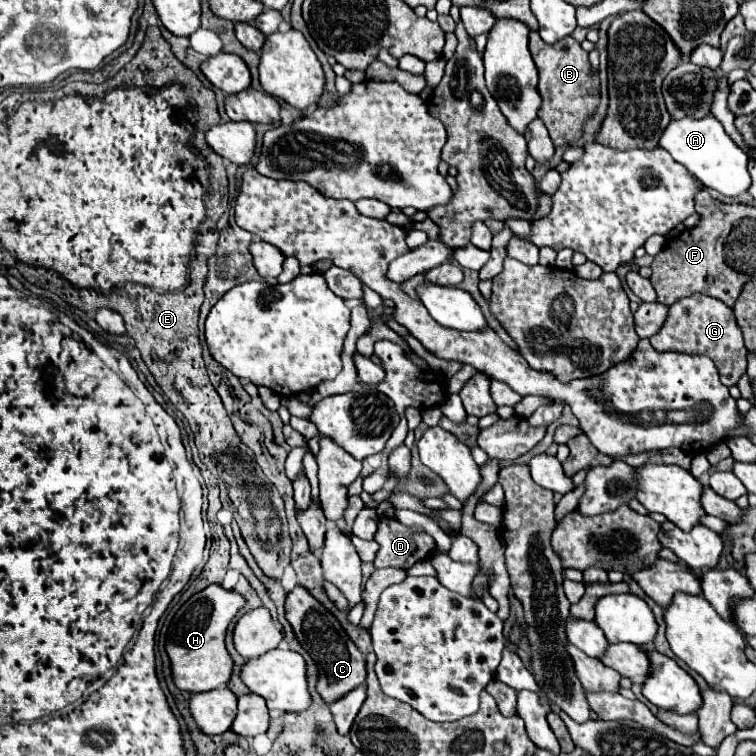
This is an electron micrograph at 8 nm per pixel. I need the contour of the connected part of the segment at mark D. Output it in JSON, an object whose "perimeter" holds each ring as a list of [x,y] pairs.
{"perimeter":[[[380,518],[374,540],[380,544],[374,568],[402,568],[408,570],[416,562],[426,560],[436,542],[422,526],[404,526],[396,518]]]}

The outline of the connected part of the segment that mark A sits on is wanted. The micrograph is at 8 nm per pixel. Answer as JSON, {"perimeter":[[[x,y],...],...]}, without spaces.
{"perimeter":[[[712,114],[704,116],[702,120],[672,120],[660,136],[660,146],[670,152],[678,164],[684,164],[704,186],[714,188],[724,196],[738,196],[750,188],[748,156],[730,140],[722,124]]]}

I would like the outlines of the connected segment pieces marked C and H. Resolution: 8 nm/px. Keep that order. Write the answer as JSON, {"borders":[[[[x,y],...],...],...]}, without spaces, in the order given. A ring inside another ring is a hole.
{"borders":[[[[296,586],[294,592],[286,596],[286,620],[290,622],[294,636],[298,638],[302,648],[312,656],[312,660],[318,666],[316,690],[326,704],[340,700],[342,696],[346,696],[346,692],[364,684],[366,680],[364,654],[358,652],[354,642],[346,636],[346,632],[338,624],[338,620],[330,612],[326,612],[322,604],[314,600],[306,588]]],[[[218,584],[194,594],[176,612],[166,638],[166,654],[170,658],[172,680],[178,690],[186,692],[208,692],[226,686],[232,674],[232,658],[224,644],[224,634],[230,620],[244,606],[244,598],[236,592],[224,590]]]]}

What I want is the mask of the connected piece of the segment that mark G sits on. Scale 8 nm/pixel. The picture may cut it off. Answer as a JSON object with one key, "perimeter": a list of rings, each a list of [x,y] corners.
{"perimeter":[[[694,294],[678,300],[670,306],[670,318],[666,318],[660,332],[650,338],[650,344],[658,352],[682,352],[682,354],[706,354],[714,360],[720,380],[724,386],[736,386],[740,376],[746,374],[746,346],[742,338],[742,330],[734,320],[732,308],[714,300],[706,294]]]}

